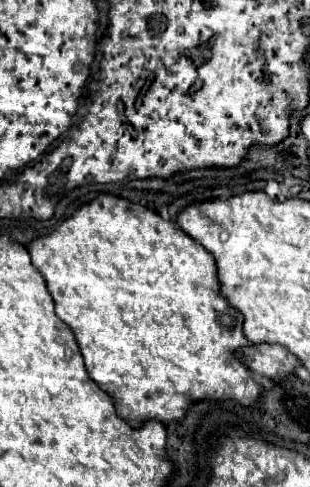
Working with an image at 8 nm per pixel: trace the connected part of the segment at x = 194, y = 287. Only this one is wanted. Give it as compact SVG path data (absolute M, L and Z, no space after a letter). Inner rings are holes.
M100 194L92 204L86 204L80 210L76 210L72 214L72 218L62 222L50 236L32 240L26 248L32 256L32 264L42 272L42 276L48 284L48 290L56 302L56 314L72 328L72 332L76 336L76 342L84 356L90 378L98 386L102 386L102 390L114 400L118 416L122 420L126 420L132 428L140 428L148 420L156 420L160 424L182 422L182 418L190 410L190 404L202 402L202 400L234 400L240 406L252 406L260 398L262 386L252 378L252 374L248 374L248 366L234 356L236 350L240 350L244 346L252 346L252 342L242 332L244 318L236 308L230 308L230 302L226 298L222 298L222 294L220 294L220 282L218 282L214 256L204 246L200 246L196 240L192 240L186 232L176 228L176 224L160 218L158 214L150 212L148 208L144 208L140 204L128 202L124 198L116 198L112 194ZM230 312L236 318L236 324L232 328L220 326L218 318L222 314L230 314Z

